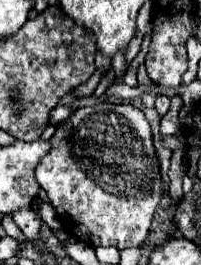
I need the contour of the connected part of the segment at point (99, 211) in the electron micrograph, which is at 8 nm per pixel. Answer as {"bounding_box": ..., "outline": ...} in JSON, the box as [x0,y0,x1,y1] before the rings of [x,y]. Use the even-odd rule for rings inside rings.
{"bounding_box":[35,103,163,247],"outline":[[[97,103],[81,107],[67,121],[57,125],[49,143],[51,149],[35,167],[35,177],[53,203],[63,227],[89,247],[139,247],[147,239],[155,207],[163,193],[151,127],[143,111],[127,103]]]}

